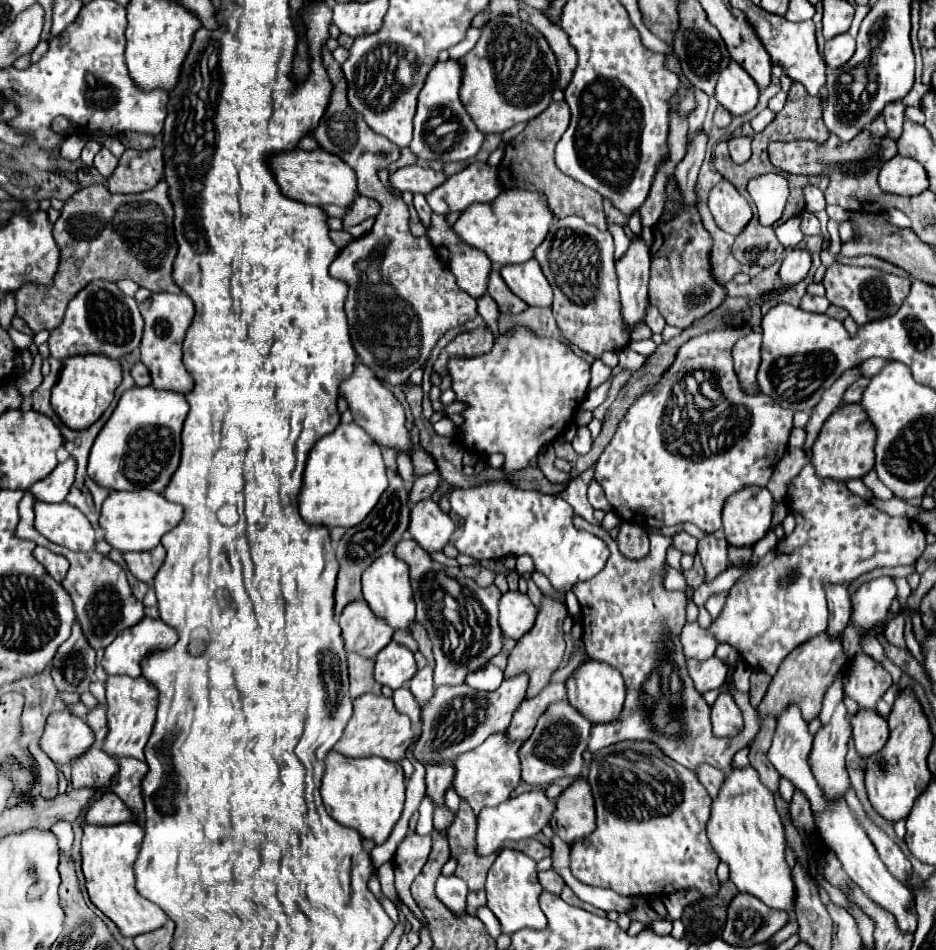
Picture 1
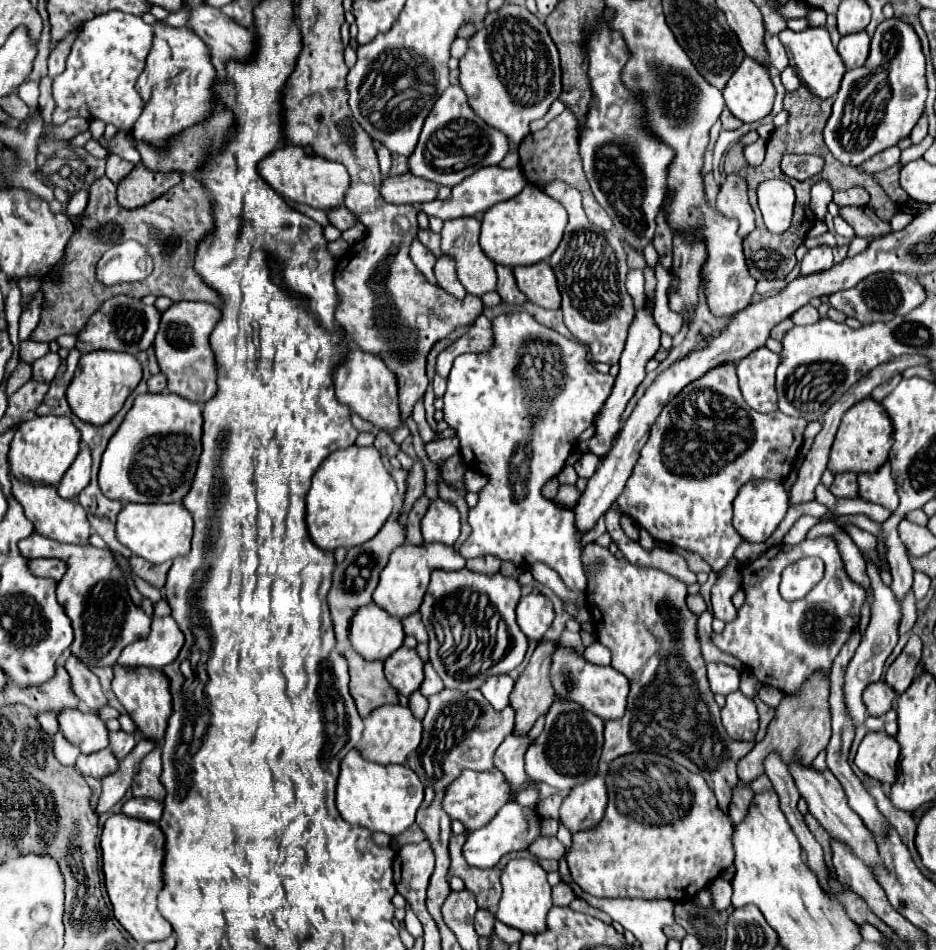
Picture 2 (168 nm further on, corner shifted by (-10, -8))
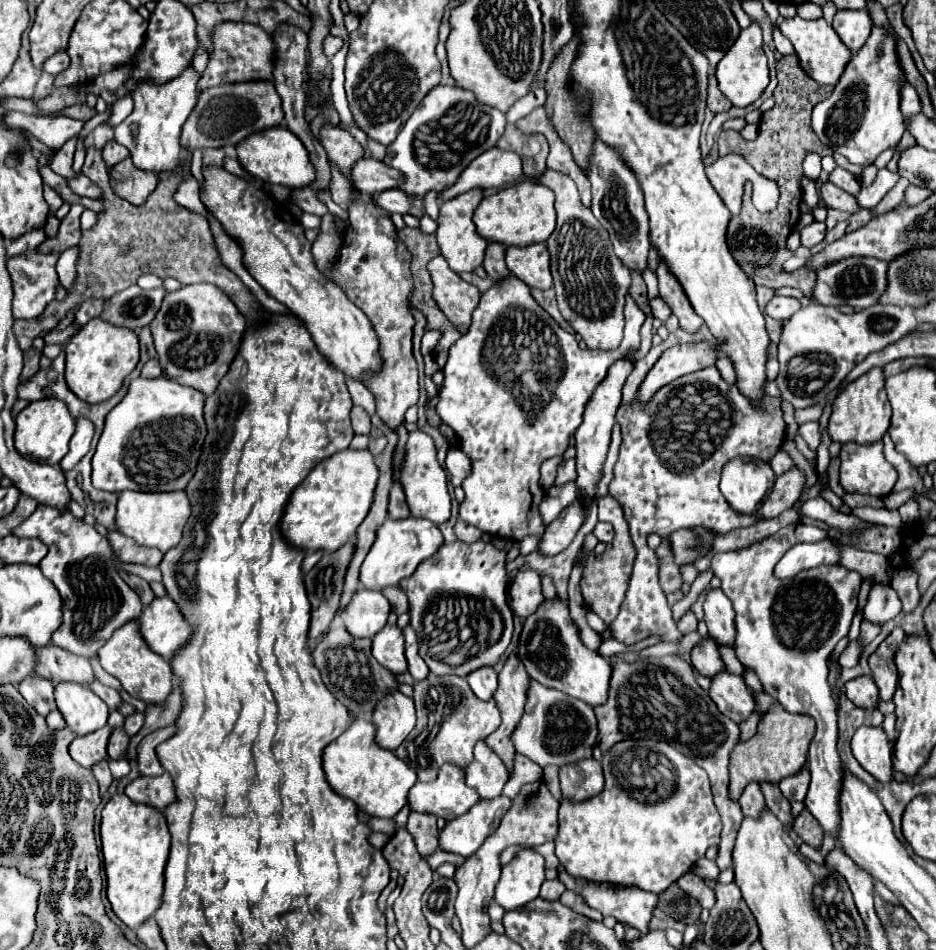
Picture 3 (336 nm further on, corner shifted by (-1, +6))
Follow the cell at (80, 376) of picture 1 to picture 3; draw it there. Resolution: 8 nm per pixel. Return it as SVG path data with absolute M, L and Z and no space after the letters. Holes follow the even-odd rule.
M101 318L89 320L65 346L67 370L65 378L69 388L85 402L99 404L109 400L123 384L123 380L135 370L139 362L139 338L129 328L113 328Z

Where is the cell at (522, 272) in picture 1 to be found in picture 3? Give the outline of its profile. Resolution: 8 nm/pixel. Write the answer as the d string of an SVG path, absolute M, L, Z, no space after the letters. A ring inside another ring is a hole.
M531 244L531 246L509 246L507 248L507 268L519 280L523 280L529 288L547 290L553 286L553 278L549 272L549 252L547 244Z

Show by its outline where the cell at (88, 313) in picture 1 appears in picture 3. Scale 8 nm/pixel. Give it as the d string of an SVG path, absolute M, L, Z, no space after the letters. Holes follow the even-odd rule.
M131 286L115 296L105 304L101 318L111 322L113 326L125 326L131 330L139 330L155 318L165 298L165 288L143 290L139 286Z

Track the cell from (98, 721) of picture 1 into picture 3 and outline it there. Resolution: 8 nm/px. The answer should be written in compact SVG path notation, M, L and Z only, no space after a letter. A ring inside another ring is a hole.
M115 728L111 738L109 738L109 746L107 746L107 752L109 752L109 758L111 760L121 760L121 758L127 758L127 744L129 744L129 738L125 734L123 728Z

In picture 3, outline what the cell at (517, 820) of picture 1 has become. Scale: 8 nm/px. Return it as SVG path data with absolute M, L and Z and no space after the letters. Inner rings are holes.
M497 796L495 800L481 800L469 812L449 820L439 832L439 848L443 852L471 856L479 850L483 840L493 834L509 810L511 800Z

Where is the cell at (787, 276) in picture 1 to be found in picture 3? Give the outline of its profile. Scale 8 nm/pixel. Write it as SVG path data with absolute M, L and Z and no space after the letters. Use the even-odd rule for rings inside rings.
M813 222L801 230L801 246L813 248L825 238L825 222Z

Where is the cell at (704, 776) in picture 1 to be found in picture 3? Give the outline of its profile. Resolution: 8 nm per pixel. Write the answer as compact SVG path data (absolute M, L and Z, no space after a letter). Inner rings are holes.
M751 782L743 790L743 796L739 798L739 804L741 804L745 816L759 816L759 812L763 812L763 808L767 806L765 804L765 796L761 792L761 786L755 784L755 782Z

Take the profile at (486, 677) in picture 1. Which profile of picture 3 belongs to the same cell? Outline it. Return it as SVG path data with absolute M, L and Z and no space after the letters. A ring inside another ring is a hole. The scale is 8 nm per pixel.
M479 668L467 676L467 682L473 690L473 694L479 700L491 700L497 690L497 672L493 668Z

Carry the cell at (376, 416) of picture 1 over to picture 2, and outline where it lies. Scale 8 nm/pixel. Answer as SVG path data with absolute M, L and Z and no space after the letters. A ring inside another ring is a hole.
M350 342L350 352L346 362L334 372L334 388L336 388L336 398L340 404L348 406L354 414L374 424L378 430L394 432L396 428L402 426L396 376L384 366L384 362L378 356L362 352L354 342Z

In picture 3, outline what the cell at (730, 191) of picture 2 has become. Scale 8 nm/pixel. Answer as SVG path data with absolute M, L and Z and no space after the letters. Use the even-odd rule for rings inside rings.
M729 154L719 160L715 160L711 166L707 166L707 176L717 194L721 196L723 204L729 208L733 216L739 214L741 210L741 196L743 196L743 186L755 170L743 160L739 154Z

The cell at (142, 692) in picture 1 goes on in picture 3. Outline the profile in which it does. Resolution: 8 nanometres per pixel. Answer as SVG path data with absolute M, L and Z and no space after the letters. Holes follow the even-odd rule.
M139 620L123 624L123 628L117 628L117 632L107 640L107 644L99 650L101 666L113 674L121 686L135 698L147 702L147 704L159 704L165 696L169 696L173 688L173 668L171 662L163 656L155 654L143 636L139 636Z

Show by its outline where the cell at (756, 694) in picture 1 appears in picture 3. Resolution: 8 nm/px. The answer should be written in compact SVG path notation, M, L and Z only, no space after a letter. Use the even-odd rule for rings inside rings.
M753 712L745 722L739 724L739 728L741 728L741 742L749 740L757 732L757 722L759 722L759 716Z

